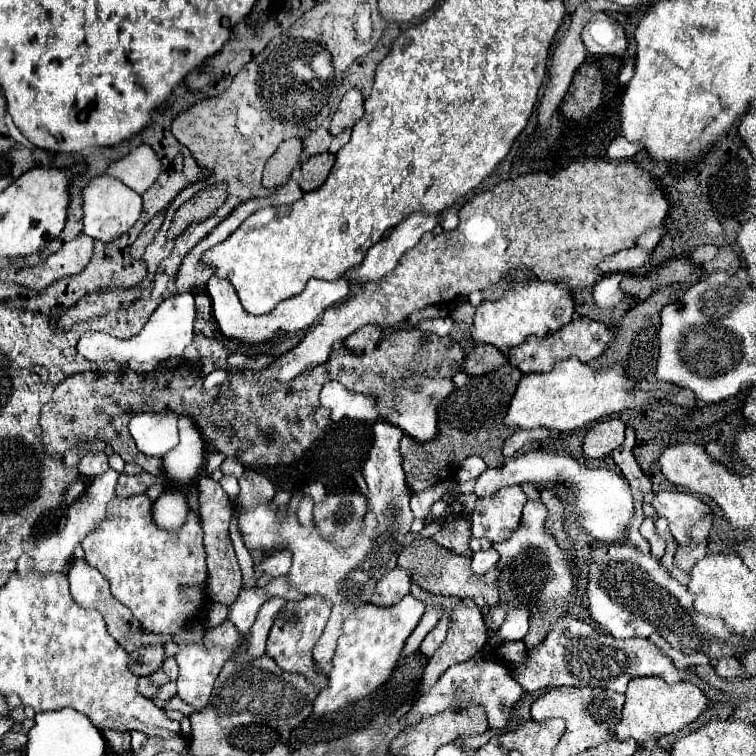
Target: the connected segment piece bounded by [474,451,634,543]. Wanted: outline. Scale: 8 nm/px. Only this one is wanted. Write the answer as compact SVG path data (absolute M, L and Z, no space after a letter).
M528 451L514 455L506 459L504 465L486 469L478 477L474 493L478 497L490 497L492 493L508 485L542 481L562 485L572 493L572 507L580 509L580 513L576 515L578 527L592 539L596 539L598 543L626 543L626 529L634 517L634 503L628 481L610 469L590 469L564 451Z

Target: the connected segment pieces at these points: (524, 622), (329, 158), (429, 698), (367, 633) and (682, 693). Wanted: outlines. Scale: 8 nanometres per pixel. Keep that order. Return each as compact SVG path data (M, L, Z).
M512 609L500 629L492 635L492 643L504 641L520 641L528 633L528 609Z
M320 153L310 157L306 163L302 163L302 179L300 179L300 189L304 193L316 191L324 185L330 169L334 165L334 155L332 153Z
M476 655L466 663L458 663L447 669L440 677L440 681L428 693L418 698L406 718L412 719L415 715L422 719L442 713L442 711L461 711L468 709L470 703L476 703L476 705L484 707L488 727L502 731L510 721L512 709L522 699L522 693L524 693L522 687L510 677L510 671L506 669L504 663Z
M406 595L400 603L392 607L360 605L344 623L338 637L338 647L332 659L332 671L328 675L328 685L318 693L314 701L312 717L336 711L348 703L354 703L374 689L378 689L394 671L400 659L402 647L424 613L424 603Z
M636 677L628 683L626 689L626 703L622 711L622 721L616 727L616 739L634 739L636 743L644 743L650 739L658 739L660 735L674 733L696 721L698 715L706 709L706 705L708 699L690 681L668 685L660 677Z

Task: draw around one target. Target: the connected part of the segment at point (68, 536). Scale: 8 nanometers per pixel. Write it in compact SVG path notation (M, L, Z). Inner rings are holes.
M108 469L106 473L94 477L90 487L84 491L84 495L74 505L68 507L68 511L66 511L68 521L66 521L64 529L50 535L50 537L44 537L44 539L36 541L36 545L18 559L18 569L16 571L20 575L28 575L32 571L66 571L68 565L72 563L74 547L106 517L106 503L114 497L114 487L116 487L118 477L120 475L114 469Z

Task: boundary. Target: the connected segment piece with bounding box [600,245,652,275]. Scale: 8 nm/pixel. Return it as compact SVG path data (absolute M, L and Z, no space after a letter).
M630 247L630 249L624 249L624 251L620 251L620 253L616 253L616 255L612 255L612 257L608 257L602 265L600 265L600 271L602 273L628 273L628 271L632 271L632 269L638 269L638 267L642 267L646 261L648 261L648 257L650 257L650 249L642 249L642 247Z

